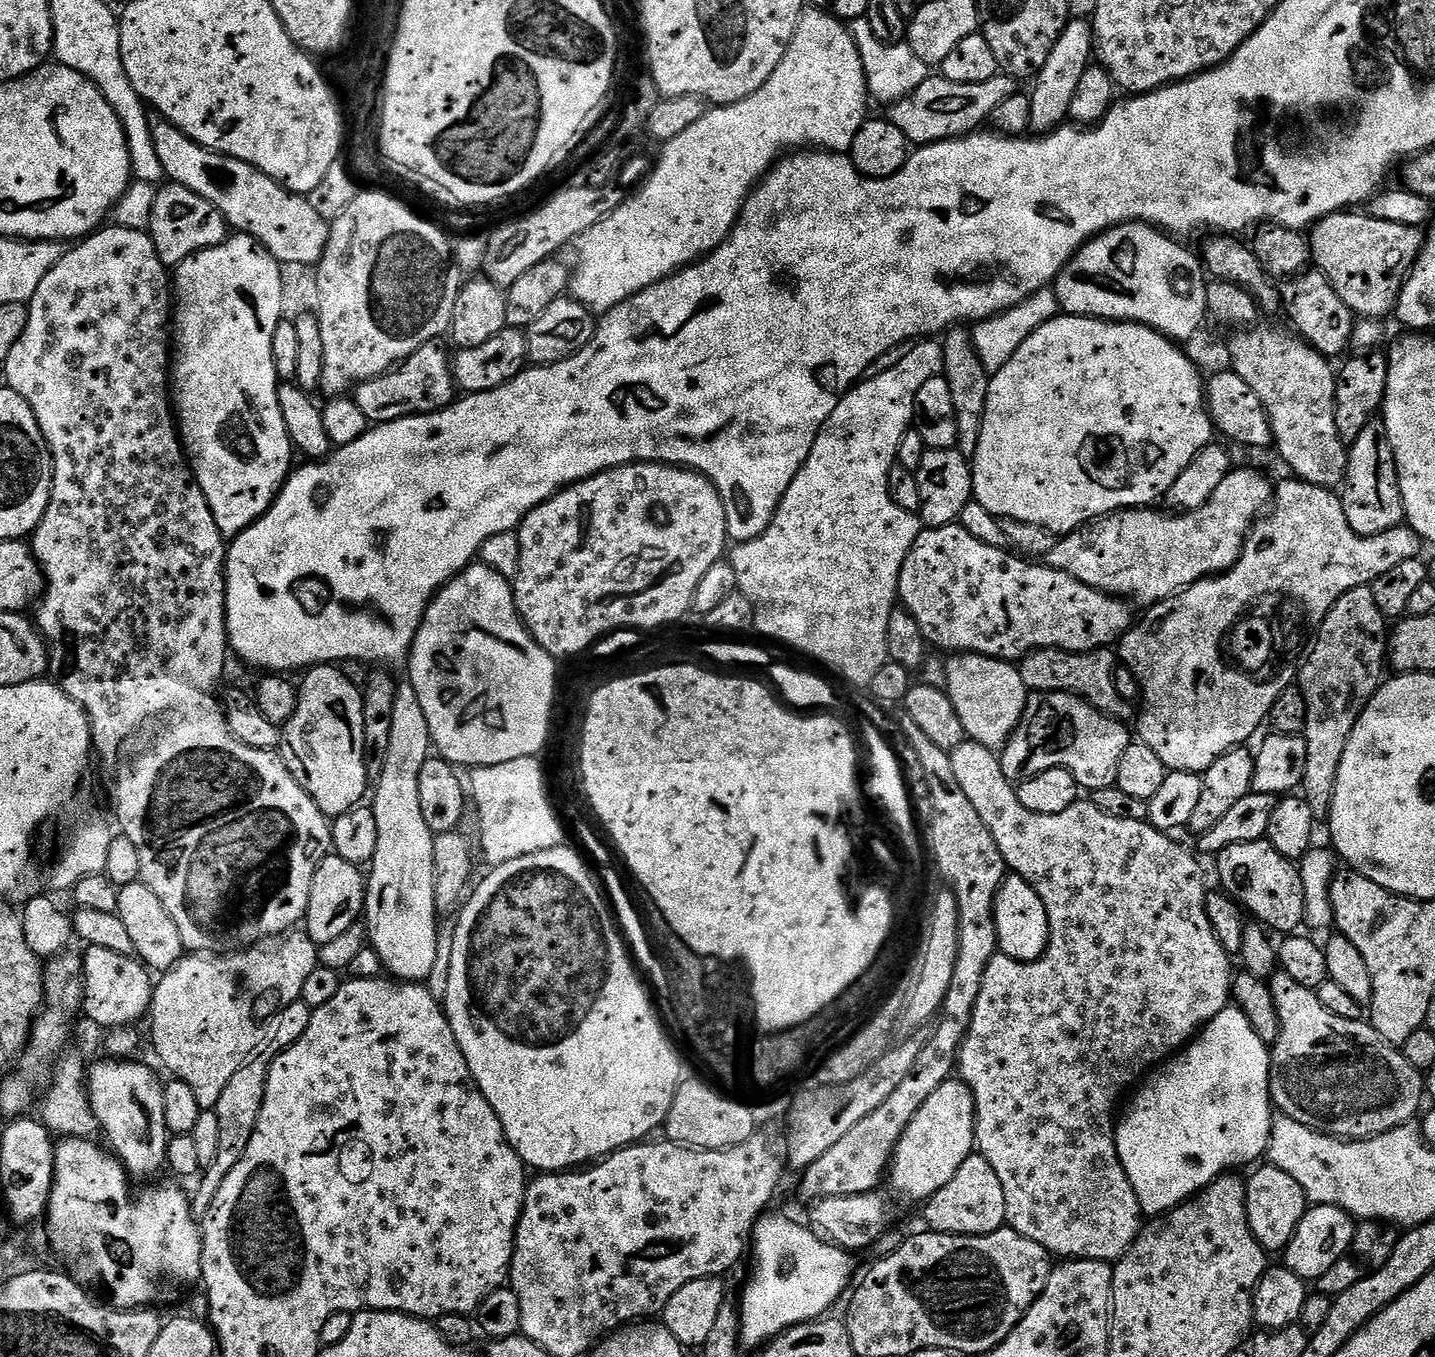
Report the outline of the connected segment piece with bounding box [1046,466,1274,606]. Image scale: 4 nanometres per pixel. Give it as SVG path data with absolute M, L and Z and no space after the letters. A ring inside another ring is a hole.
M1236 466L1226 478L1222 478L1218 490L1210 494L1206 503L1194 511L1173 514L1171 511L1155 512L1155 507L1145 506L1126 508L1112 512L1109 516L1100 516L1097 520L1083 524L1081 528L1075 528L1068 535L1059 537L1054 550L1050 550L1046 558L1046 564L1049 568L1070 574L1070 578L1078 578L1078 582L1094 590L1106 592L1109 596L1118 596L1133 605L1160 604L1199 580L1218 576L1233 568L1241 549L1244 548L1244 537L1248 535L1257 517L1269 507L1273 495L1273 481L1268 481L1260 472L1251 472L1248 468Z

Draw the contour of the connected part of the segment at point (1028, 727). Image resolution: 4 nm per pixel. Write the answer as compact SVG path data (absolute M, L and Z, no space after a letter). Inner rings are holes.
M1032 692L1024 703L1024 712L1021 713L1012 736L999 753L1000 769L1004 777L1013 782L1042 774L1042 770L1061 768L1072 775L1081 789L1110 786L1116 779L1118 758L1122 758L1122 750L1126 750L1130 742L1128 728L1124 724L1127 723L1109 716L1106 712L1100 712L1081 696L1073 696L1070 692Z

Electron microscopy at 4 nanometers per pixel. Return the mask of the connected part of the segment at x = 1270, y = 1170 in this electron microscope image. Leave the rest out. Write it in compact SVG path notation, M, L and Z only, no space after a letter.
M1269 1163L1263 1167L1257 1167L1257 1172L1246 1180L1246 1218L1254 1238L1264 1251L1280 1254L1288 1247L1290 1238L1294 1238L1294 1230L1298 1230L1298 1222L1302 1222L1310 1205L1302 1186L1298 1186L1286 1170L1278 1170Z

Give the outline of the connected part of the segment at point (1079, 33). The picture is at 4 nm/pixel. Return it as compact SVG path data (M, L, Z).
M1072 18L1062 30L1058 42L1054 42L1054 50L1050 50L1050 58L1046 58L1046 66L1034 78L1036 84L1030 89L1032 101L1030 102L1031 131L1036 134L1051 132L1059 128L1068 120L1070 98L1074 98L1078 90L1078 81L1090 66L1090 57L1094 52L1092 26L1087 19Z

